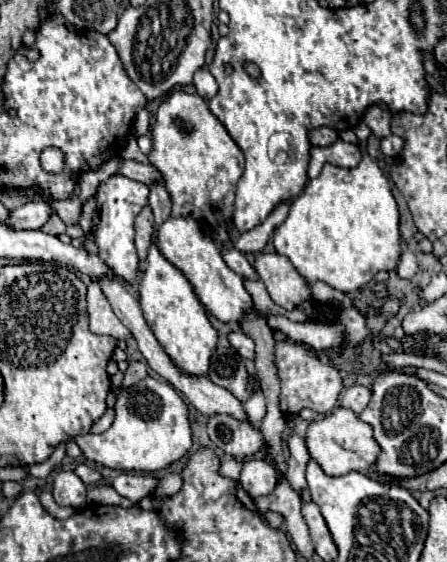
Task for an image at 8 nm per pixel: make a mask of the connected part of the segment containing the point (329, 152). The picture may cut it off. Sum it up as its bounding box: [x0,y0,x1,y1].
[308,140,362,178]

